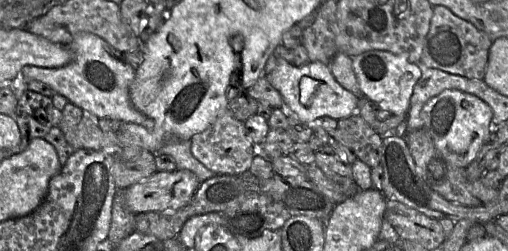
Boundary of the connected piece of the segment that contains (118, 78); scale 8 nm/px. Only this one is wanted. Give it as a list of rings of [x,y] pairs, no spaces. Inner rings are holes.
[[[87,32],[77,34],[68,46],[73,57],[65,66],[45,68],[27,65],[22,69],[22,75],[47,84],[56,94],[63,95],[69,102],[99,118],[113,118],[153,128],[153,122],[131,103],[130,86],[135,78],[135,69],[124,60],[121,52],[101,37]]]

